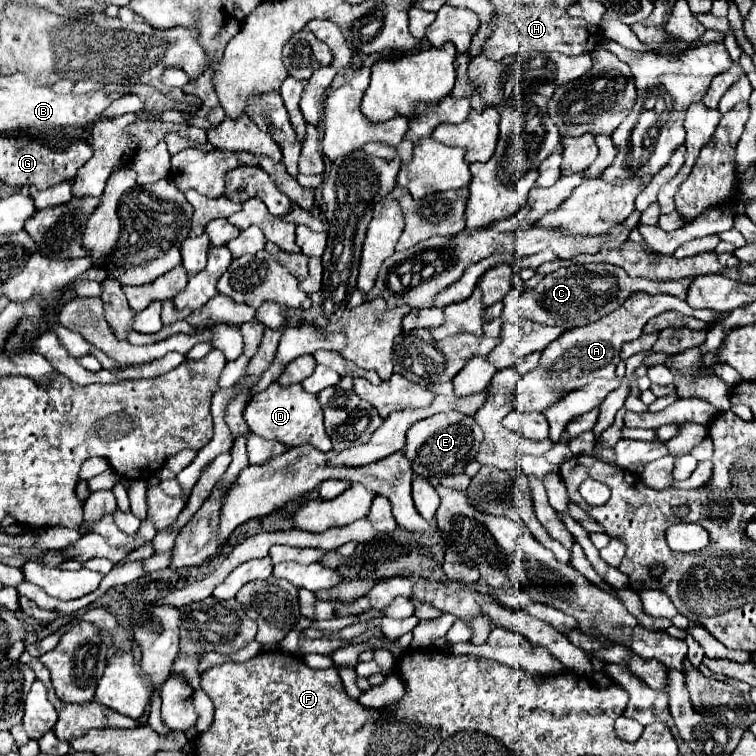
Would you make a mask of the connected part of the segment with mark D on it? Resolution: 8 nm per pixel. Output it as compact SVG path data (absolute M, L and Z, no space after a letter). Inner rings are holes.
M271 383L265 391L259 391L257 395L251 397L247 403L243 417L249 425L249 429L265 439L275 439L285 443L287 447L297 447L297 445L313 445L321 451L331 451L331 439L325 433L323 427L323 411L315 395L303 391L301 383L281 387L279 383Z

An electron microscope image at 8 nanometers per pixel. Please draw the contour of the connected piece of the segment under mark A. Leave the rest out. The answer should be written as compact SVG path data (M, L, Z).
M637 291L625 299L625 303L605 315L603 319L589 323L585 327L575 327L565 331L559 339L551 341L547 349L543 351L539 365L529 371L527 375L521 377L515 389L515 409L517 411L543 411L551 407L555 401L559 401L567 391L579 389L581 385L589 383L593 377L603 377L603 379L615 379L615 365L621 361L619 351L625 341L633 341L643 333L645 323L663 313L663 311L681 311L683 315L691 315L697 319L703 319L705 323L713 323L719 313L711 309L691 309L683 299L671 297L671 295L647 295L643 291Z

